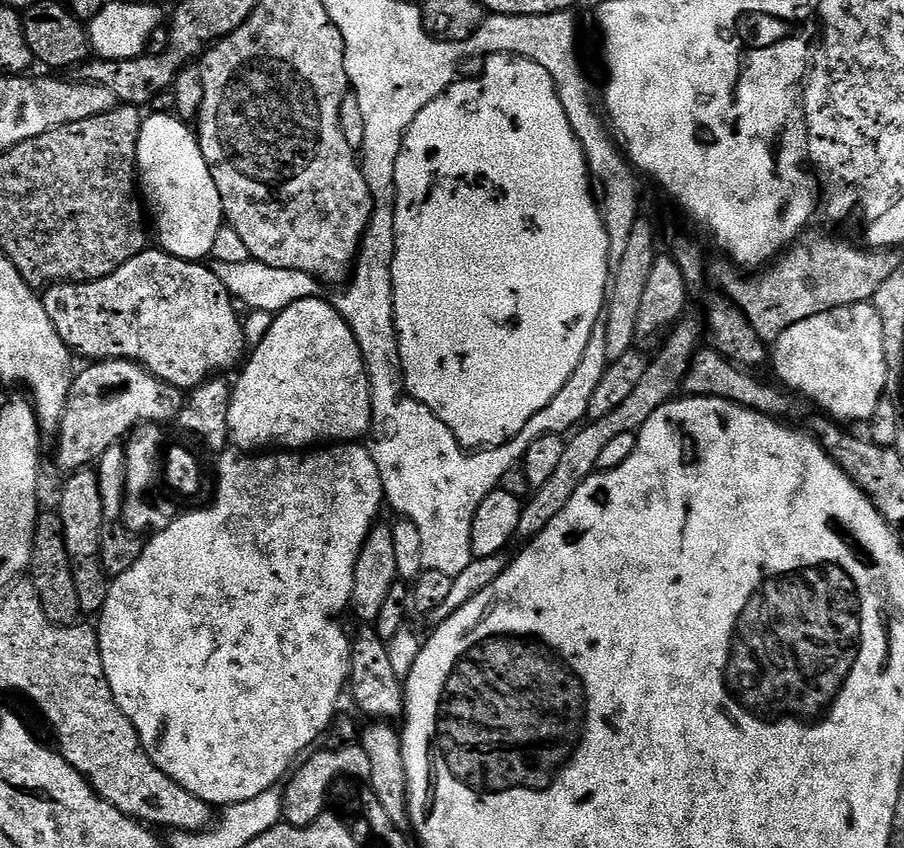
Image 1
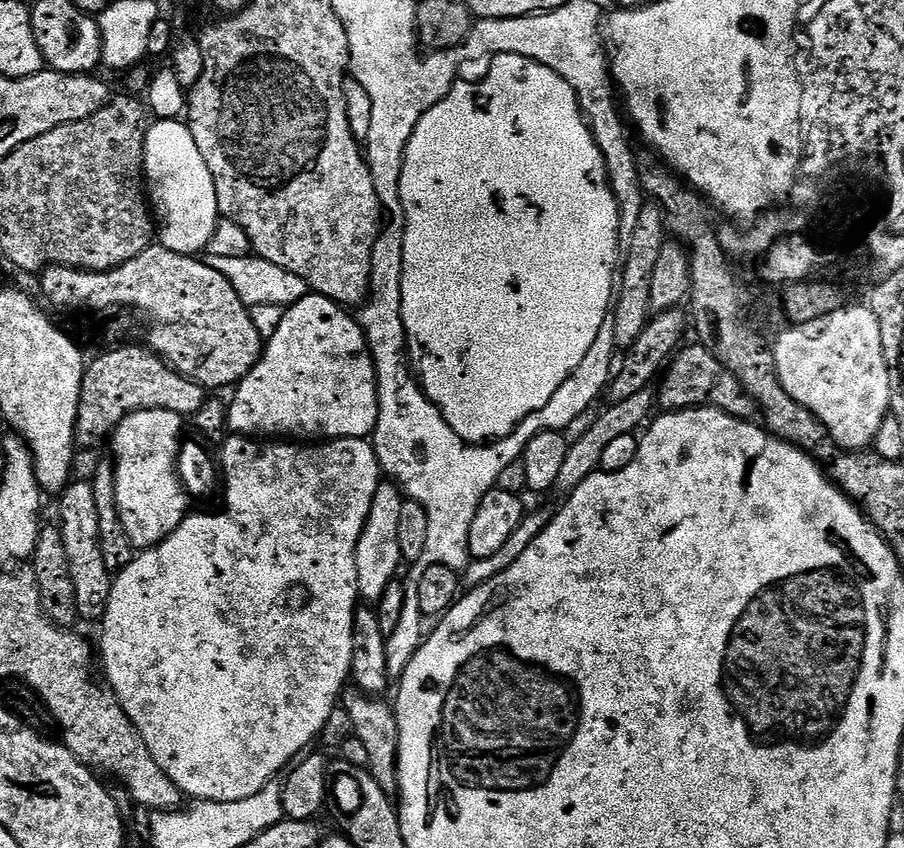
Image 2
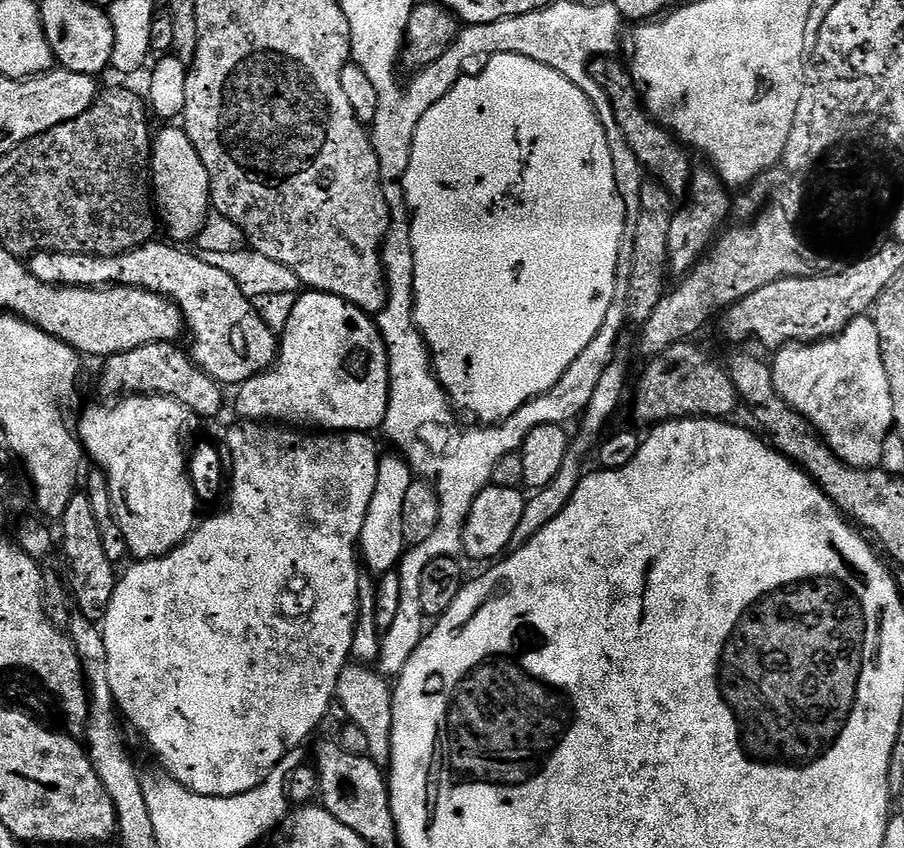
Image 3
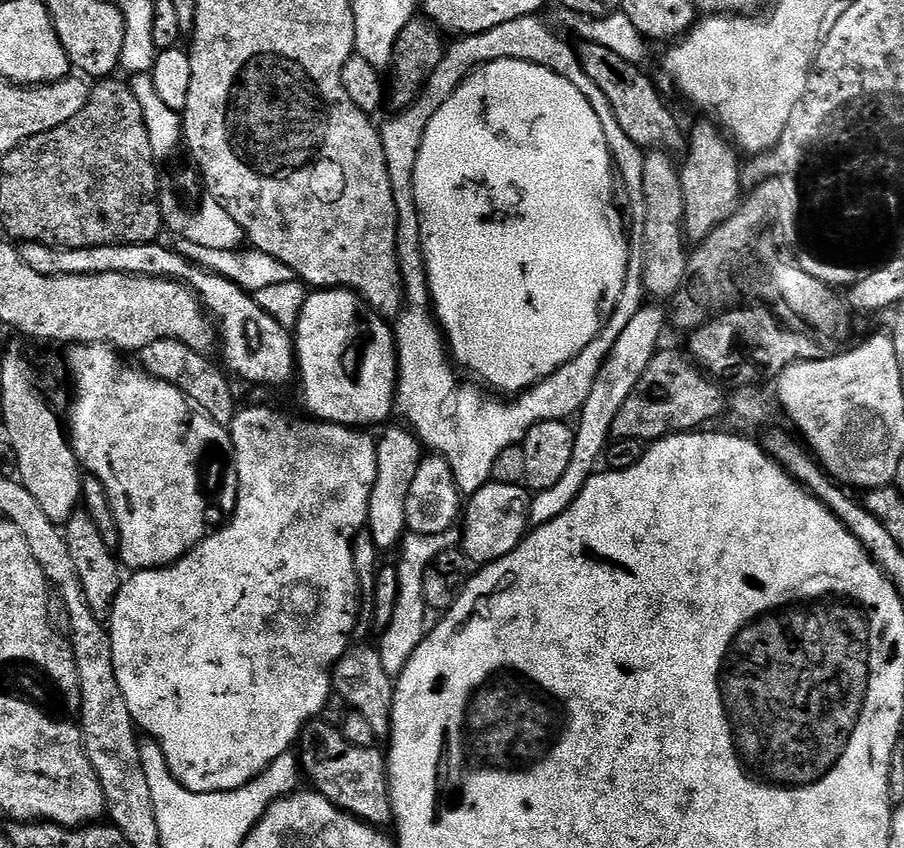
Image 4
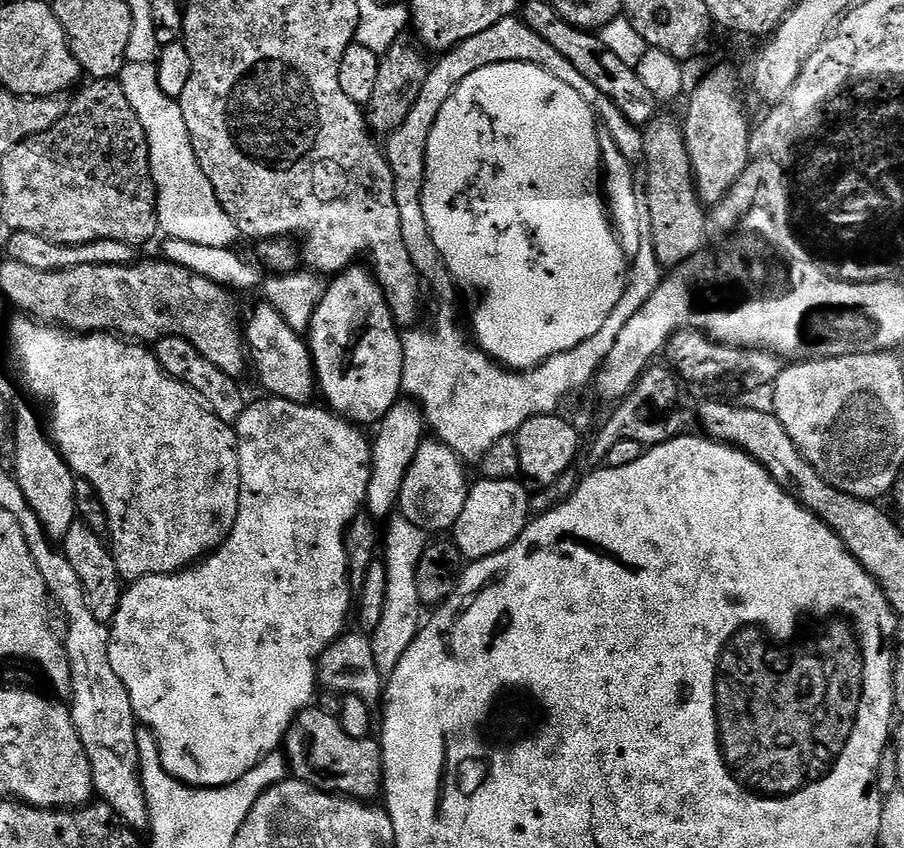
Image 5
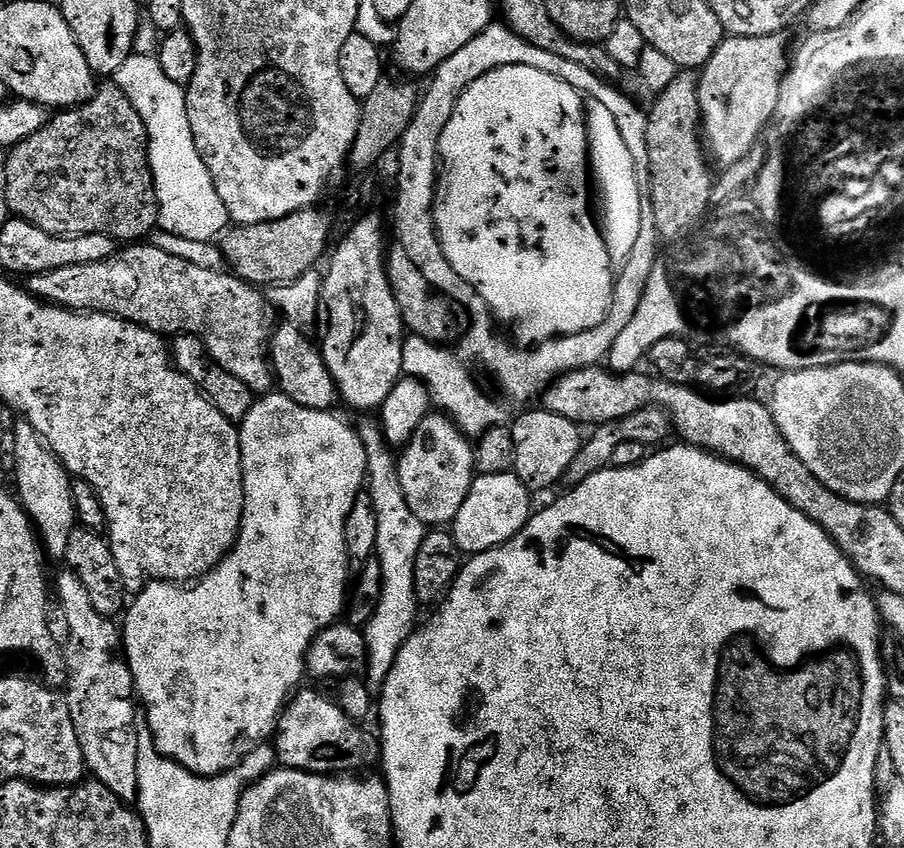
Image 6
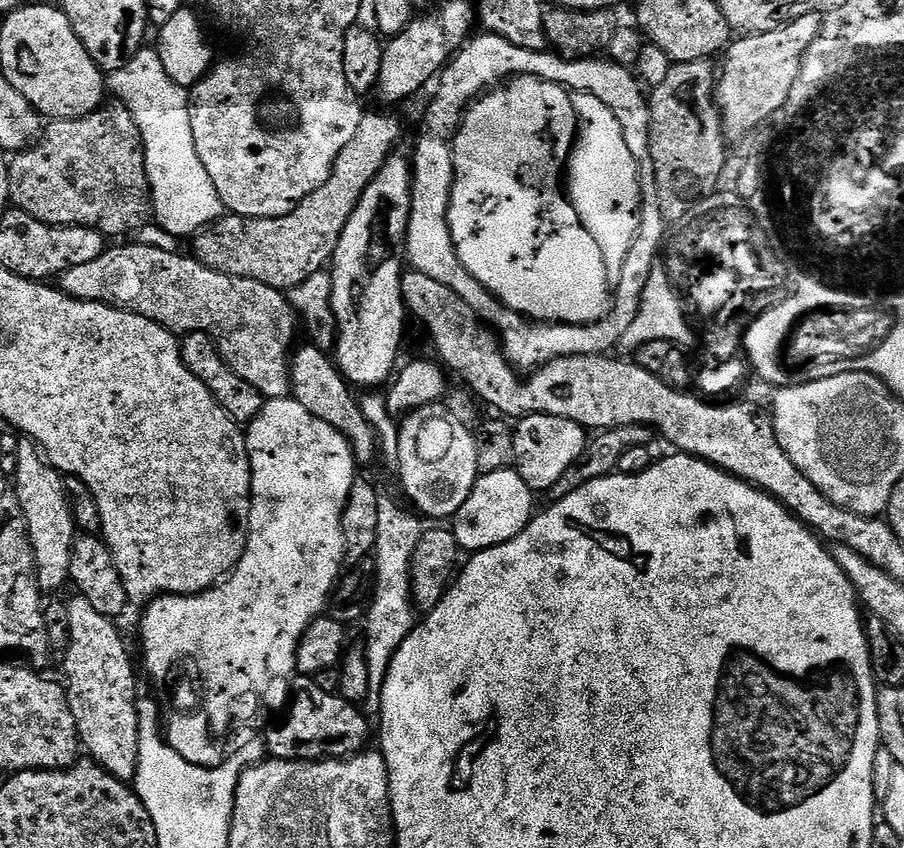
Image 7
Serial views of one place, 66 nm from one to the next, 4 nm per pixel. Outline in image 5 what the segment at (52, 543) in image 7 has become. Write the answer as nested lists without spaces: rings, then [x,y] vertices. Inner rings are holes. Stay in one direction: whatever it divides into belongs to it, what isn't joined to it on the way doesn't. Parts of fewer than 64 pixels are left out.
[[[32,412],[15,413],[10,425],[10,435],[17,444],[17,468],[15,472],[18,486],[22,486],[22,494],[26,494],[26,502],[38,514],[45,532],[53,541],[63,541],[72,524],[77,523],[76,503],[74,502],[74,486],[77,477],[74,475],[60,449],[46,435],[46,428]]]

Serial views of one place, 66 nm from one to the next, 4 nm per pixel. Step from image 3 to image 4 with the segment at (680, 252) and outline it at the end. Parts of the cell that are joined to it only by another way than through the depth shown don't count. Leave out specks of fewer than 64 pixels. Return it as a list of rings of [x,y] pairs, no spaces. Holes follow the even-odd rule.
[[[712,122],[696,124],[693,126],[692,132],[690,128],[684,158],[684,168],[682,164],[682,171],[680,172],[680,185],[684,199],[684,234],[692,242],[705,241],[707,236],[732,214],[734,207],[741,201],[740,168],[742,160],[737,149],[730,143],[729,137]]]

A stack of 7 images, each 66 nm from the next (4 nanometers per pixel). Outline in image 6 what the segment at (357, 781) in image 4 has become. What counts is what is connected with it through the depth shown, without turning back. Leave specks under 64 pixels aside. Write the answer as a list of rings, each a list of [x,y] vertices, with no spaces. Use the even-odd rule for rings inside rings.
[[[307,686],[301,687],[289,699],[285,709],[276,722],[274,733],[274,747],[277,761],[283,767],[297,768],[303,772],[319,772],[321,774],[356,774],[359,768],[368,768],[371,764],[379,765],[382,760],[380,741],[375,735],[367,736],[361,725],[352,720],[340,708],[339,703],[330,695],[323,696]]]

